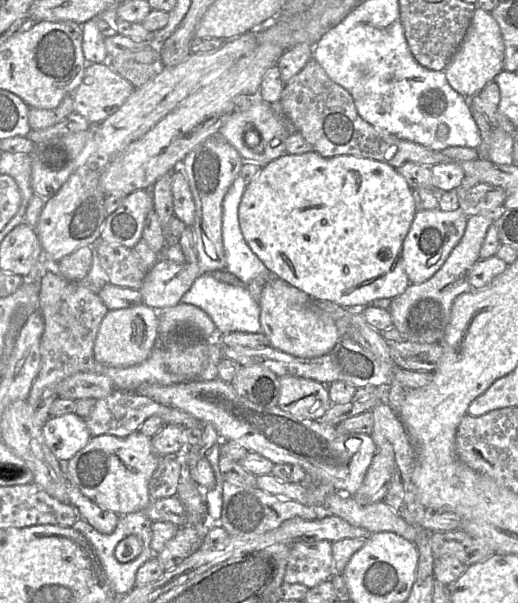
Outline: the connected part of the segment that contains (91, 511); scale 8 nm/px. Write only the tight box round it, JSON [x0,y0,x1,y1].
[67,479,120,534]

